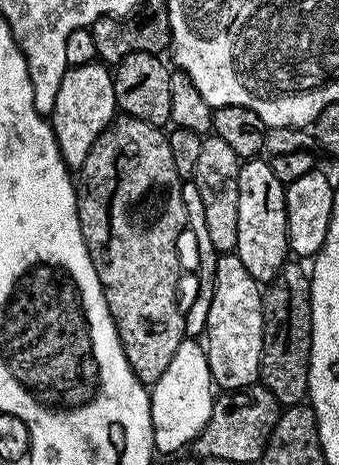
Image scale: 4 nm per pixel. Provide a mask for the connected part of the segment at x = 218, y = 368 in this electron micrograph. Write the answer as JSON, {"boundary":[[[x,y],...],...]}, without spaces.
{"boundary":[[[235,253],[222,254],[215,269],[215,289],[203,336],[213,382],[222,392],[241,391],[258,382],[263,353],[262,298],[262,284],[257,283],[251,273],[247,273],[243,261],[239,261]]]}

